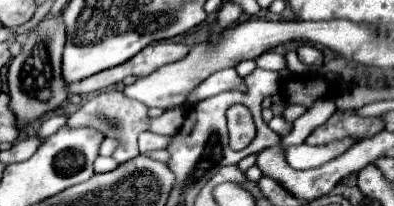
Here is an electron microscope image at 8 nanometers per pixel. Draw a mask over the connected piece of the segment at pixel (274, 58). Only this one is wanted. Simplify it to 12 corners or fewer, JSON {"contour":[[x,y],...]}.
{"contour":[[276,51],[256,57],[262,69],[278,71],[282,79],[290,77],[284,55]]}

